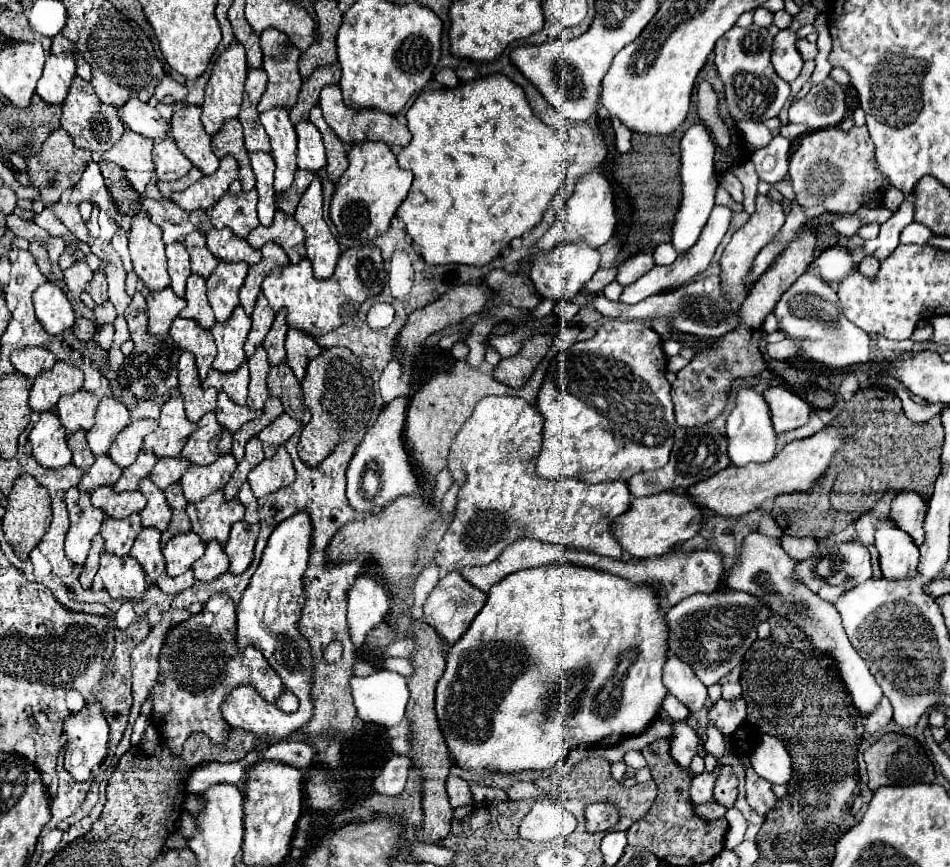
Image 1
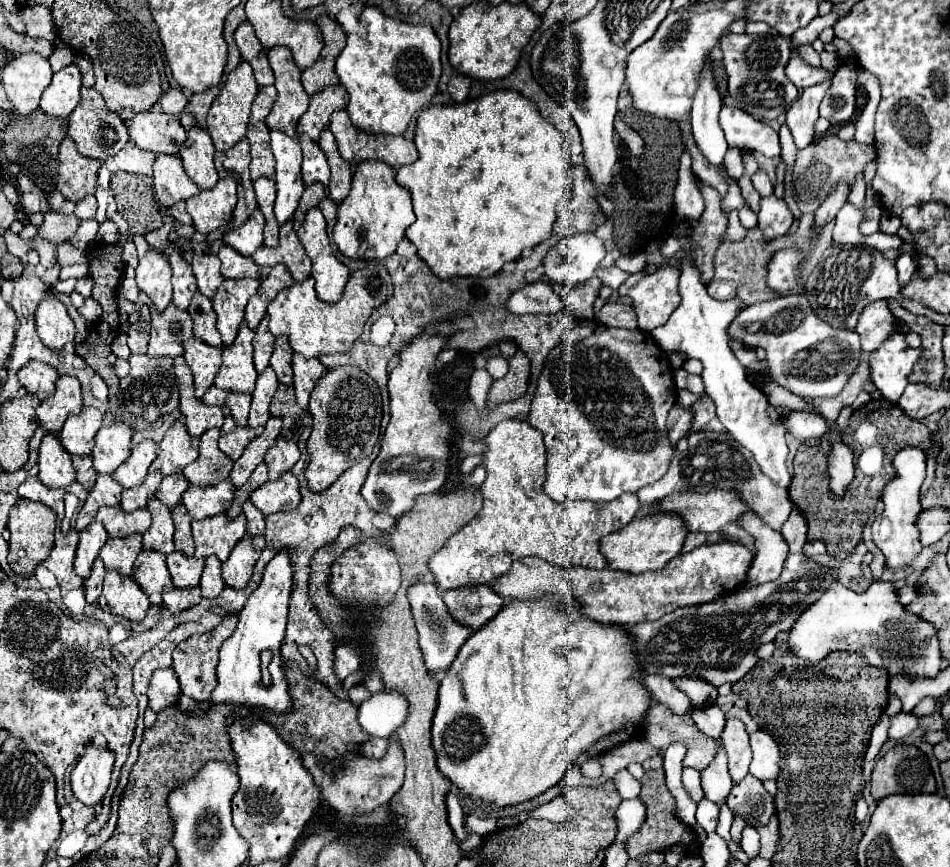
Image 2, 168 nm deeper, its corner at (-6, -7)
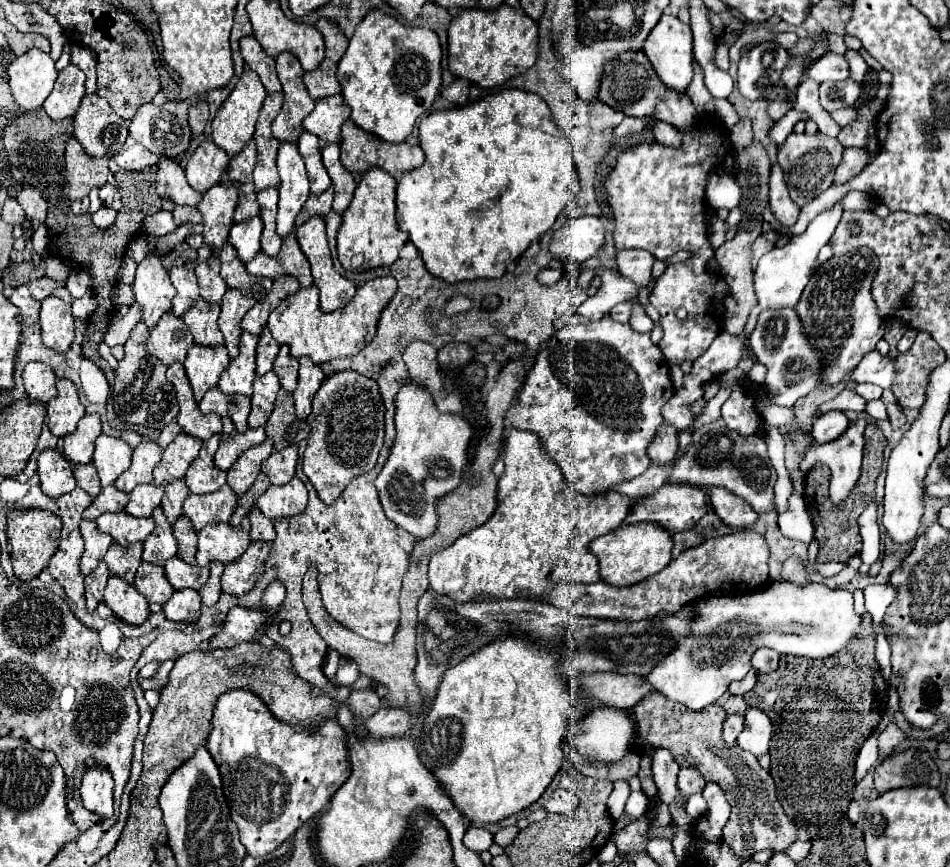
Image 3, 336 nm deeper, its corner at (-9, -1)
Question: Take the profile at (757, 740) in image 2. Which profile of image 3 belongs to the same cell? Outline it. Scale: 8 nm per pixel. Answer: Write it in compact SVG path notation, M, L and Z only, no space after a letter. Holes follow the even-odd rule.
M748 708L744 712L744 730L738 736L738 746L742 750L752 752L754 756L762 756L768 752L770 736L772 736L770 718L758 708Z

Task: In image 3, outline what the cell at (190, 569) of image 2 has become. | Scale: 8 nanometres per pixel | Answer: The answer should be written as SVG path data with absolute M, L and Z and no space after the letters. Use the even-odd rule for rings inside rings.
M174 556L172 560L166 562L164 572L174 590L184 590L184 588L200 590L208 582L208 568L190 566L190 564L182 562L178 556Z

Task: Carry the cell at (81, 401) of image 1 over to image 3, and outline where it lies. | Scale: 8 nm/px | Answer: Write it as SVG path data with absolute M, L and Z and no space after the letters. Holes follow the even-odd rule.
M86 414L72 436L64 436L64 456L74 464L88 464L92 462L94 440L102 434L100 430L100 416Z

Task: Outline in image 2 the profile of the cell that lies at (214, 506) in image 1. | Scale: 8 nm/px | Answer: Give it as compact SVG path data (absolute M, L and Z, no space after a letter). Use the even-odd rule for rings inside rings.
M217 514L213 518L193 520L191 526L195 540L195 556L217 556L221 562L225 562L233 546L245 536L245 514L239 514L233 520L227 518L227 514Z

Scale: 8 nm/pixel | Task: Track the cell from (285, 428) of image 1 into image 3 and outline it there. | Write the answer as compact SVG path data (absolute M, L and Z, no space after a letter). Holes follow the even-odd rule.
M288 446L284 450L272 452L272 456L262 462L262 472L270 478L274 486L282 486L294 478L296 462L298 462L298 446Z

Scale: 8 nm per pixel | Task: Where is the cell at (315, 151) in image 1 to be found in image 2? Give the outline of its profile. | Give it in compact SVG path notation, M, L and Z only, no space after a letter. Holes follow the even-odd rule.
M301 134L301 148L303 148L303 182L309 186L311 182L329 184L329 164L327 158L317 142L309 136Z

